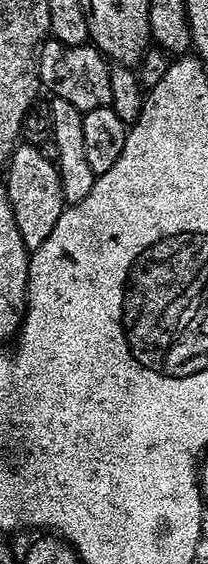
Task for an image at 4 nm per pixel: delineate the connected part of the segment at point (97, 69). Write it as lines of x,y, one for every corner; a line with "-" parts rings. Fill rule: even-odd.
50,39
38,51
38,80
41,88
45,92
47,89
50,97
68,99
68,103
72,103
72,107
83,114
96,107
109,105
112,99
110,66
111,62
92,43
65,45

